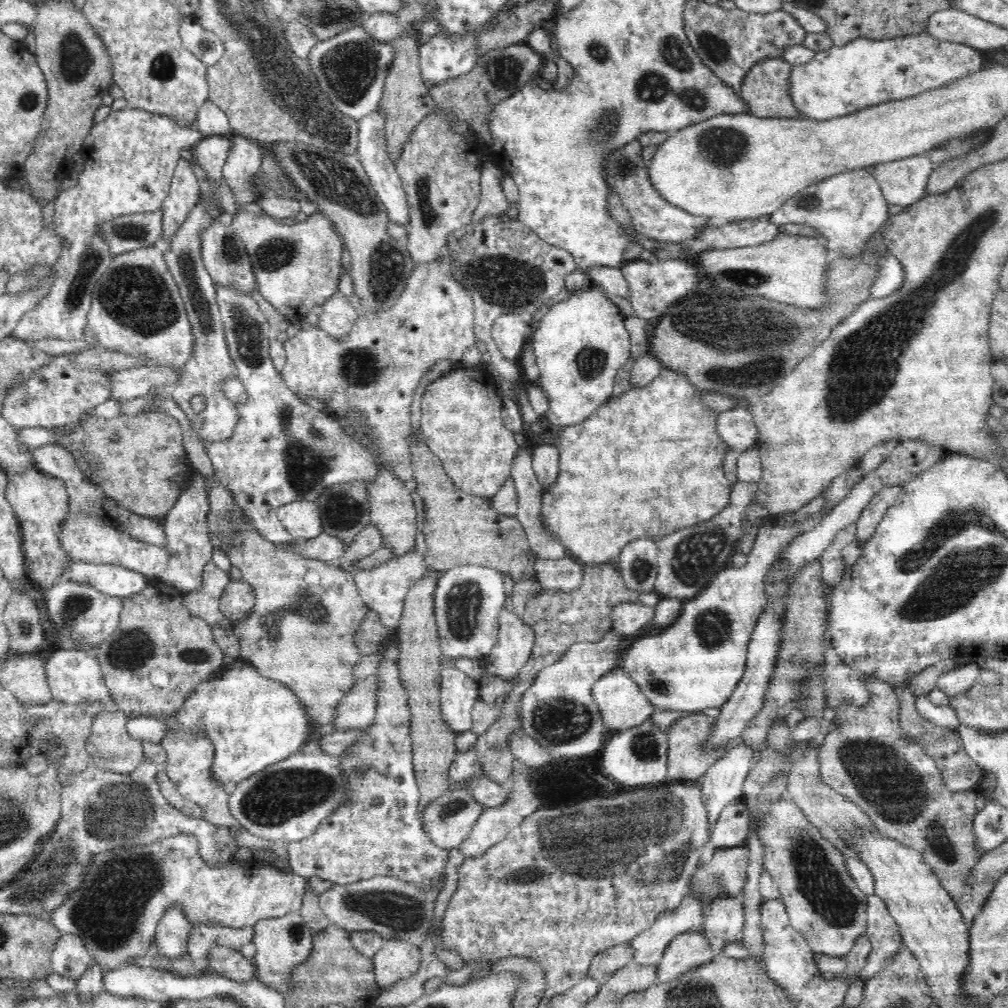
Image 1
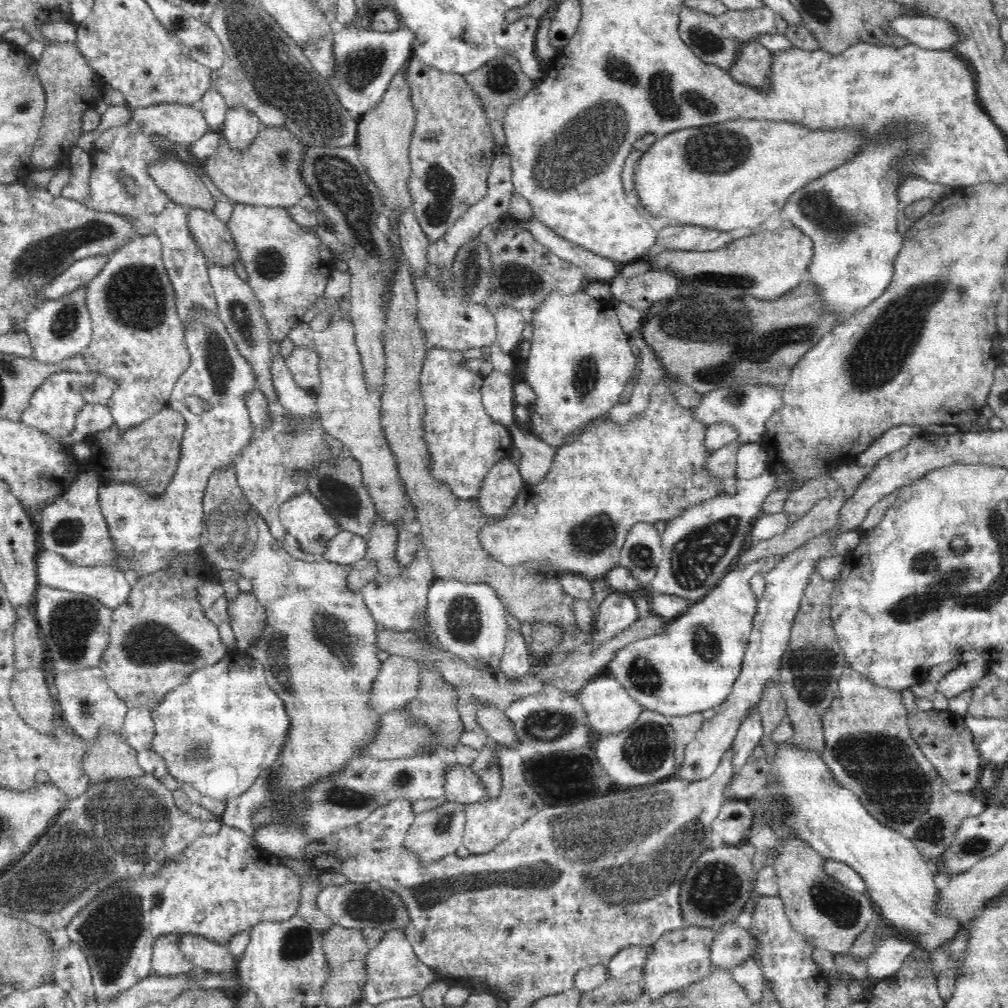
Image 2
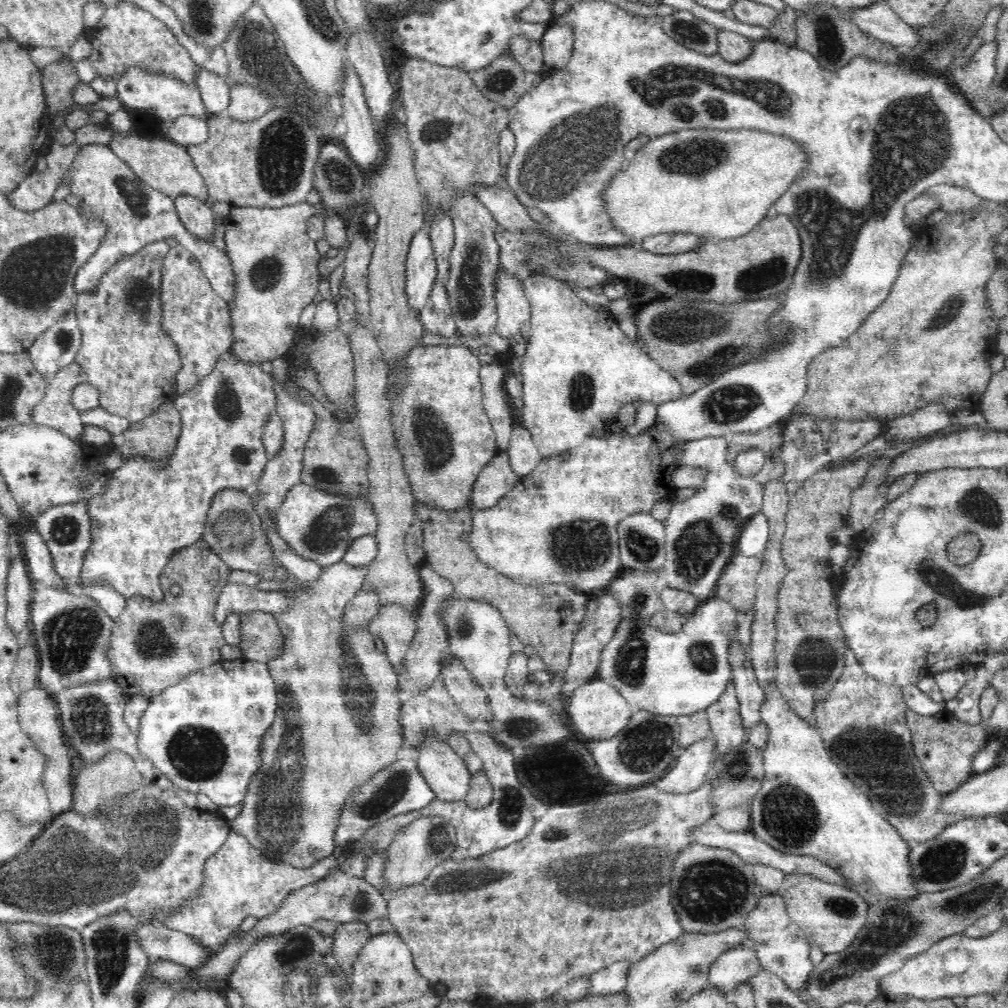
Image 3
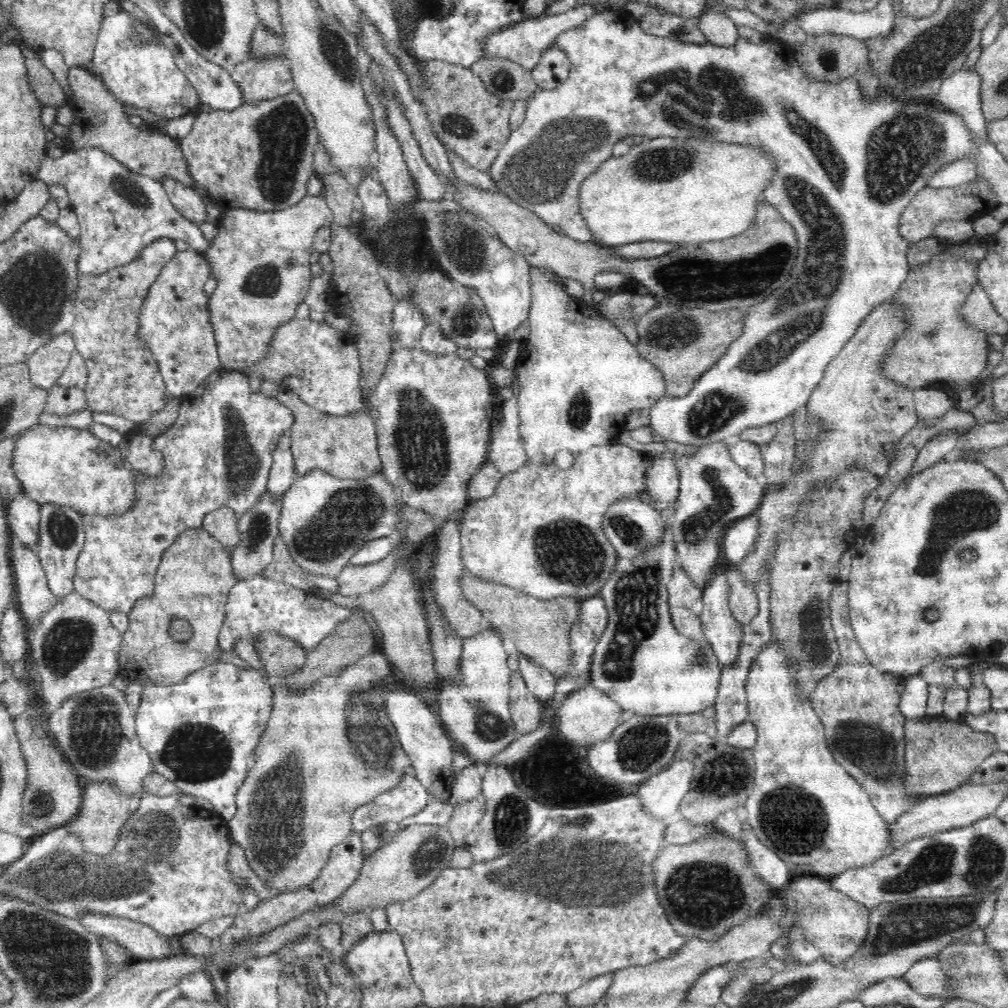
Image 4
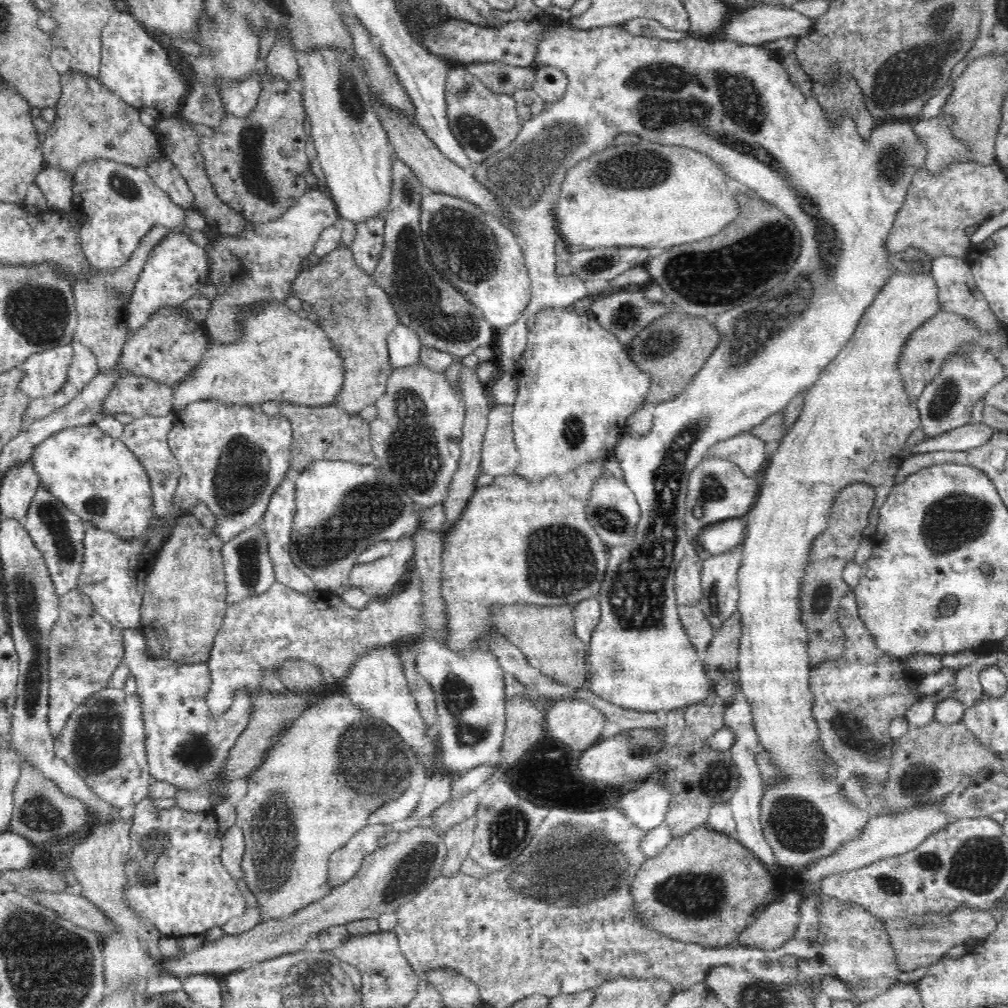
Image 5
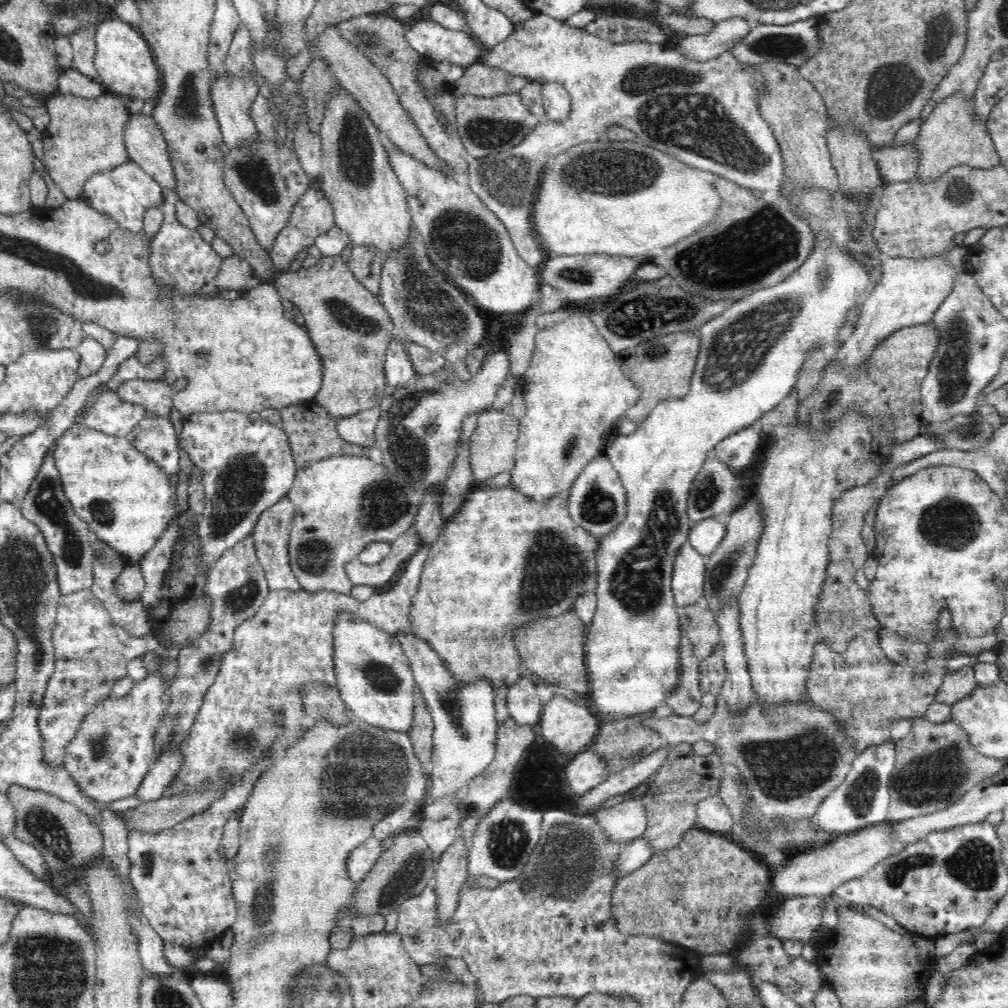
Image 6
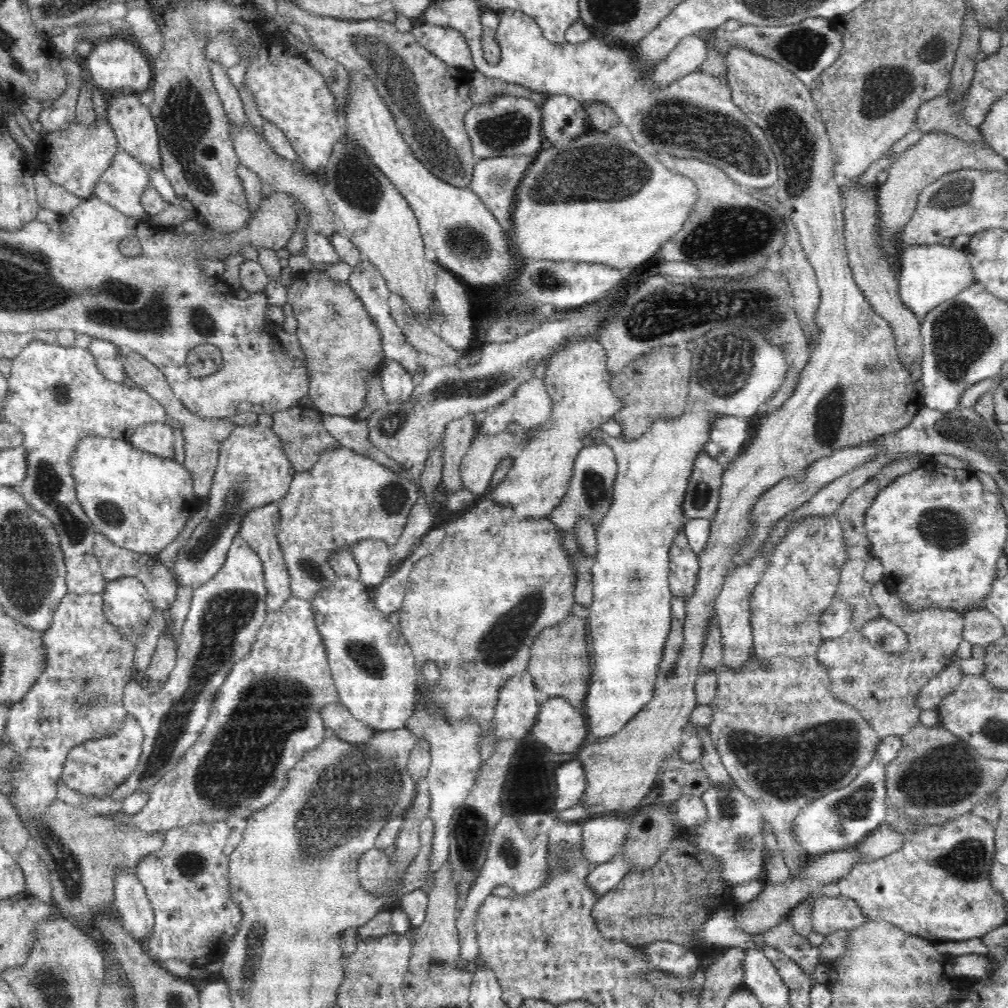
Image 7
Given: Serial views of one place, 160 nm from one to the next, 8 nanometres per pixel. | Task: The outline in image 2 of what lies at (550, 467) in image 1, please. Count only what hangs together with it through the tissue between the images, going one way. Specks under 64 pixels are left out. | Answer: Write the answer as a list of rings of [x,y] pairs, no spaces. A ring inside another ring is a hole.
[[[512,425],[509,432],[513,448],[521,454],[519,471],[525,484],[540,482],[550,470],[557,448],[540,440],[529,429],[522,430]]]

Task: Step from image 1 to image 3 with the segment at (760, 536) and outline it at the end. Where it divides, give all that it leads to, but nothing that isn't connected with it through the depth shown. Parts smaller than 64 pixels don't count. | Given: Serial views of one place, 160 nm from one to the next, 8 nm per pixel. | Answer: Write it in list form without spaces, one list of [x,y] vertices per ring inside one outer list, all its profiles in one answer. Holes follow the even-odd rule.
[[[623,568],[620,574],[606,586],[606,593],[618,599],[622,620],[616,627],[614,638],[604,646],[598,666],[599,680],[613,686],[624,697],[632,713],[648,710],[660,716],[684,716],[706,711],[720,700],[725,686],[733,679],[730,667],[730,640],[738,636],[739,610],[717,596],[701,602],[692,618],[682,624],[681,632],[661,632],[650,625],[650,618],[661,607],[661,576],[659,572],[630,572]]]

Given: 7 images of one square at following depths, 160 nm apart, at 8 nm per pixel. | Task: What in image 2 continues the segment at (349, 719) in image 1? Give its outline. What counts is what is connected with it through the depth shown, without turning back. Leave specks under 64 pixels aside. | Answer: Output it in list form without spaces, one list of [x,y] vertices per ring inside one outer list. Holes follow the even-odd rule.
[[[390,655],[383,662],[371,691],[371,708],[383,715],[403,709],[418,695],[420,664],[412,658]]]

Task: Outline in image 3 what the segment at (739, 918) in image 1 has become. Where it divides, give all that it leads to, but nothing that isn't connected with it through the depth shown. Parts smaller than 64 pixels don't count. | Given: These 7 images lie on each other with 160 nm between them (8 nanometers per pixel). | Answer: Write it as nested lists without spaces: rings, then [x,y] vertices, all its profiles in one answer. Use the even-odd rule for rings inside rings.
[[[742,942],[740,946],[718,956],[718,960],[712,963],[707,984],[717,988],[718,992],[731,996],[740,984],[762,971],[756,949],[747,942]]]

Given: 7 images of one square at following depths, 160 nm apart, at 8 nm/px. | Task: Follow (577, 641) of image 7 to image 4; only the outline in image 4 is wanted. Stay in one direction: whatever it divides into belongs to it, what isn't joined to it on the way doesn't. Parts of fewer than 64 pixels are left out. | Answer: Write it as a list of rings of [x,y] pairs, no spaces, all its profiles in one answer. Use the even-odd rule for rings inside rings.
[[[465,568],[460,585],[468,601],[492,623],[505,642],[514,644],[520,655],[546,668],[557,680],[567,674],[573,662],[570,632],[579,615],[580,599],[558,596],[552,600],[540,600],[519,590],[480,580]]]

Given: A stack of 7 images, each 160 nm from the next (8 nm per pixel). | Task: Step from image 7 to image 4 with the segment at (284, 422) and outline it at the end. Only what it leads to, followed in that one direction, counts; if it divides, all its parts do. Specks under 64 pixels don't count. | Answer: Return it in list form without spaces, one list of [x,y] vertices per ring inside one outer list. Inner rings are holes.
[[[282,389],[276,397],[294,415],[290,439],[296,477],[304,476],[309,470],[320,469],[338,479],[362,480],[382,470],[375,422],[369,412],[334,416],[306,404],[293,390]]]

